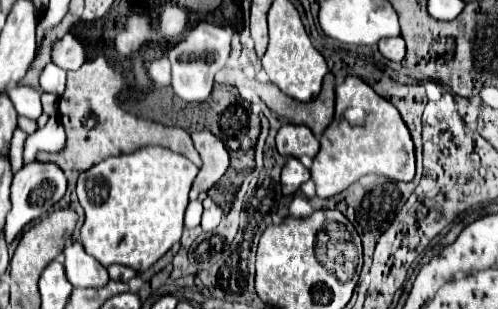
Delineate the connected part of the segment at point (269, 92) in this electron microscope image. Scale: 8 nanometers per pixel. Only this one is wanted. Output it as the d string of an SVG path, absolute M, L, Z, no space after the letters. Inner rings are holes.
M329 73L329 77L331 77L331 83L325 83L321 95L309 103L299 103L299 101L287 97L273 83L261 85L259 97L277 115L277 119L281 123L307 125L319 139L321 133L325 131L325 127L333 121L333 111L335 111L335 77L333 77L333 73Z

